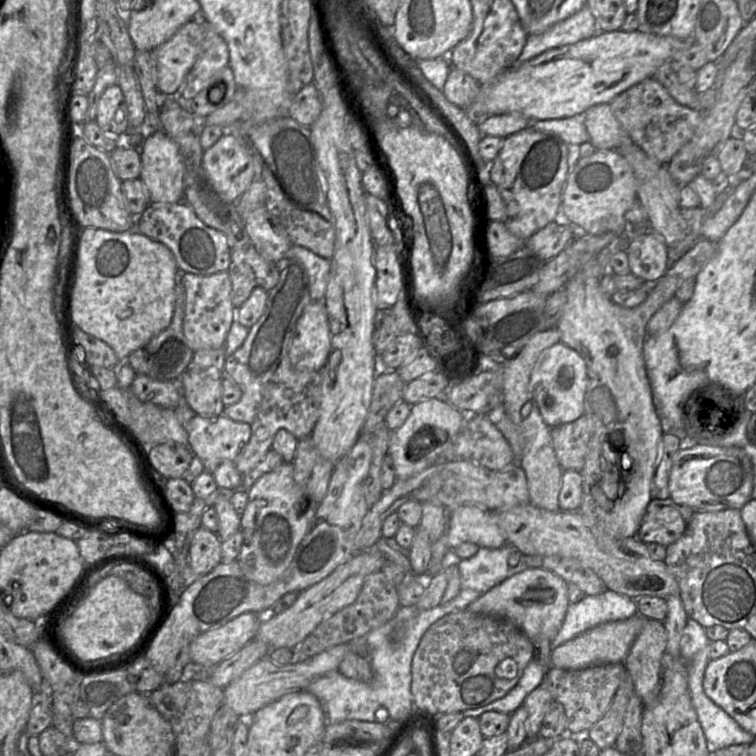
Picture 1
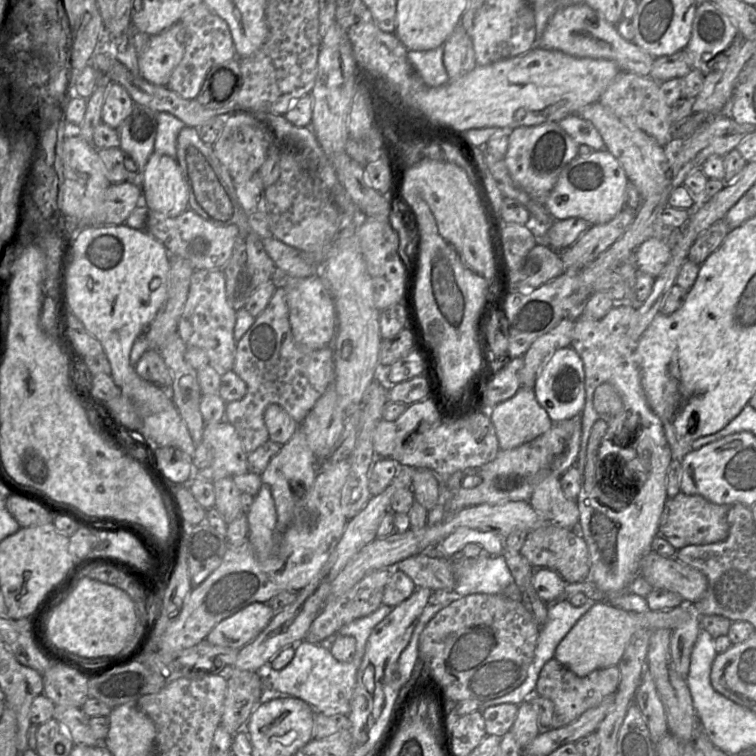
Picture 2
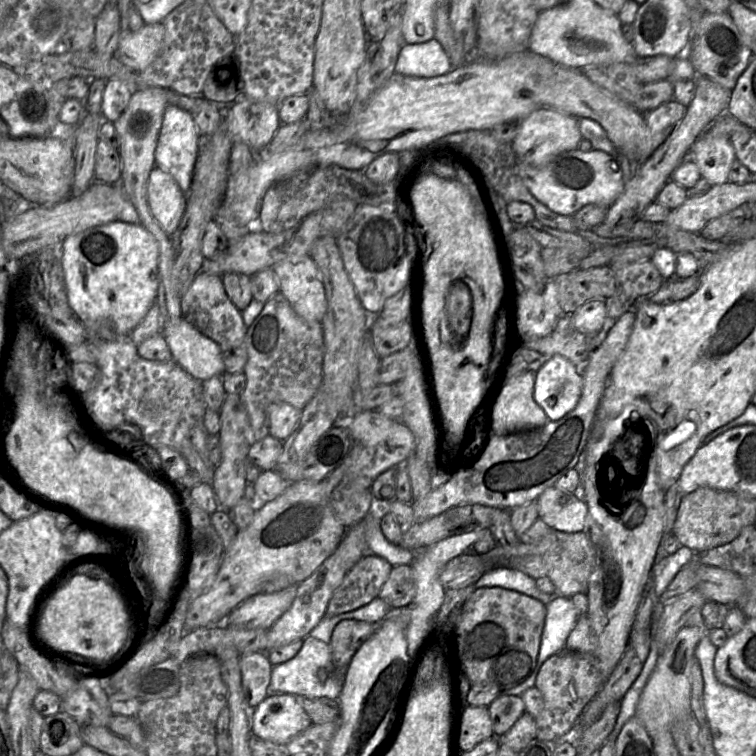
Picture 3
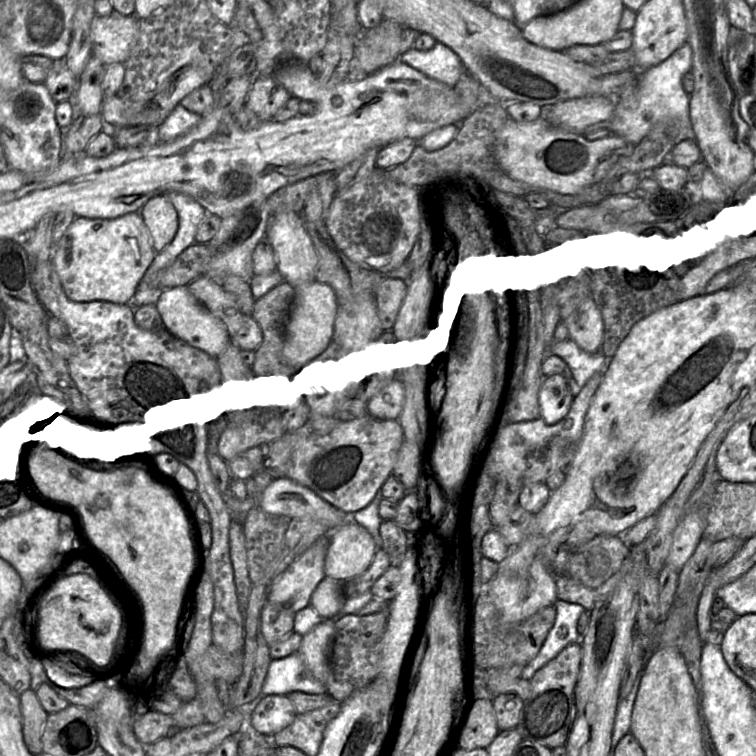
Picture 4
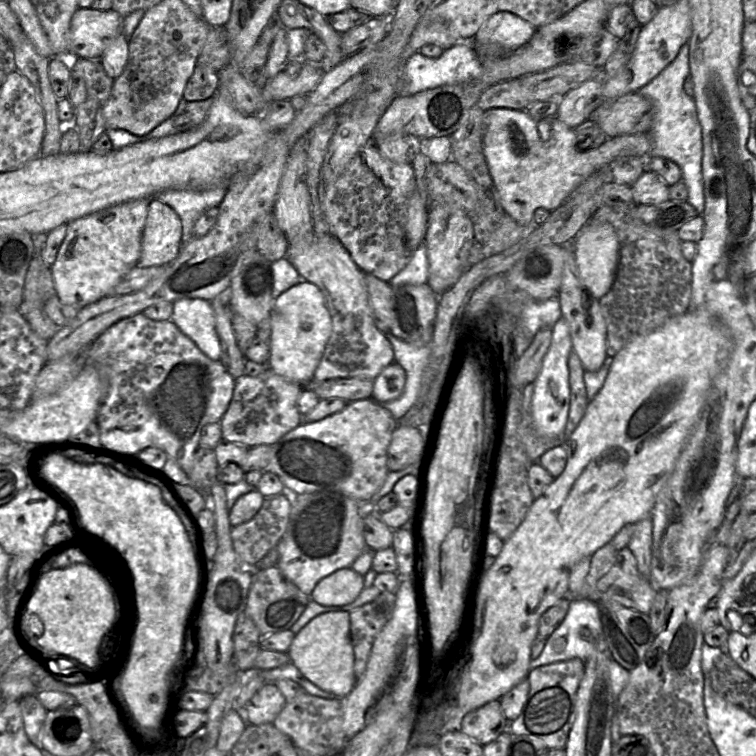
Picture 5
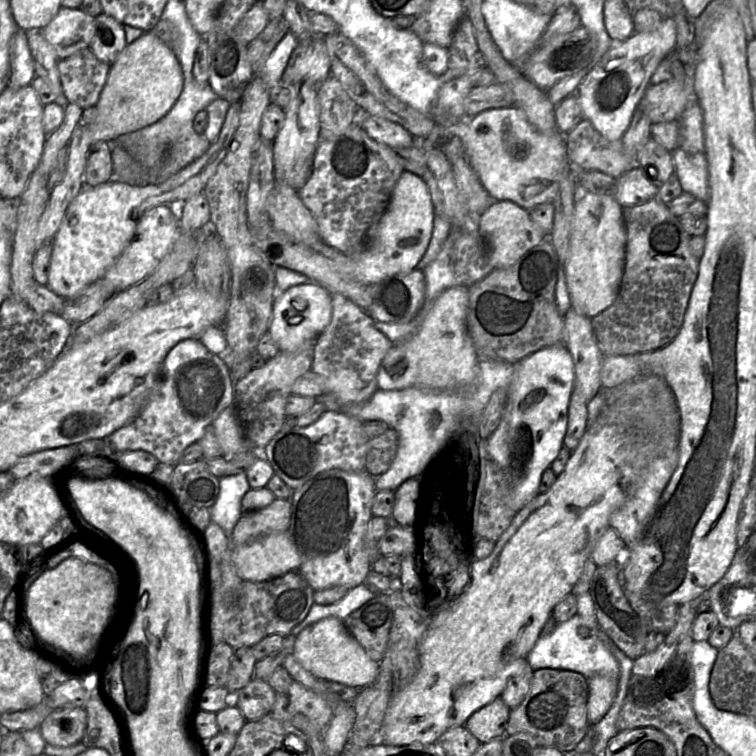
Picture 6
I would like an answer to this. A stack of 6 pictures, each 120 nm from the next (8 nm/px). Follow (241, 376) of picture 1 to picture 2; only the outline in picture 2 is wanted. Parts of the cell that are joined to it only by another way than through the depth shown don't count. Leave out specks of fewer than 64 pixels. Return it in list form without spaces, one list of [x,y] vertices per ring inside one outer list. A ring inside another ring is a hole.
[[[279,284],[267,307],[237,342],[234,371],[248,387],[246,395],[226,405],[225,419],[231,423],[250,454],[269,440],[264,421],[268,405],[279,404],[301,424],[317,400],[334,379],[334,360],[331,347],[311,349],[299,344],[292,333],[289,309],[283,286]]]

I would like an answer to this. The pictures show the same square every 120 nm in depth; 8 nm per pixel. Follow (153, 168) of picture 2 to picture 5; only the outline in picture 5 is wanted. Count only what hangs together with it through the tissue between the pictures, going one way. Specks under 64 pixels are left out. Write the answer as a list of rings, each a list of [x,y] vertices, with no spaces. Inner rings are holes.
[[[149,199],[137,267],[164,266],[182,247],[182,225],[177,213],[158,199]]]

